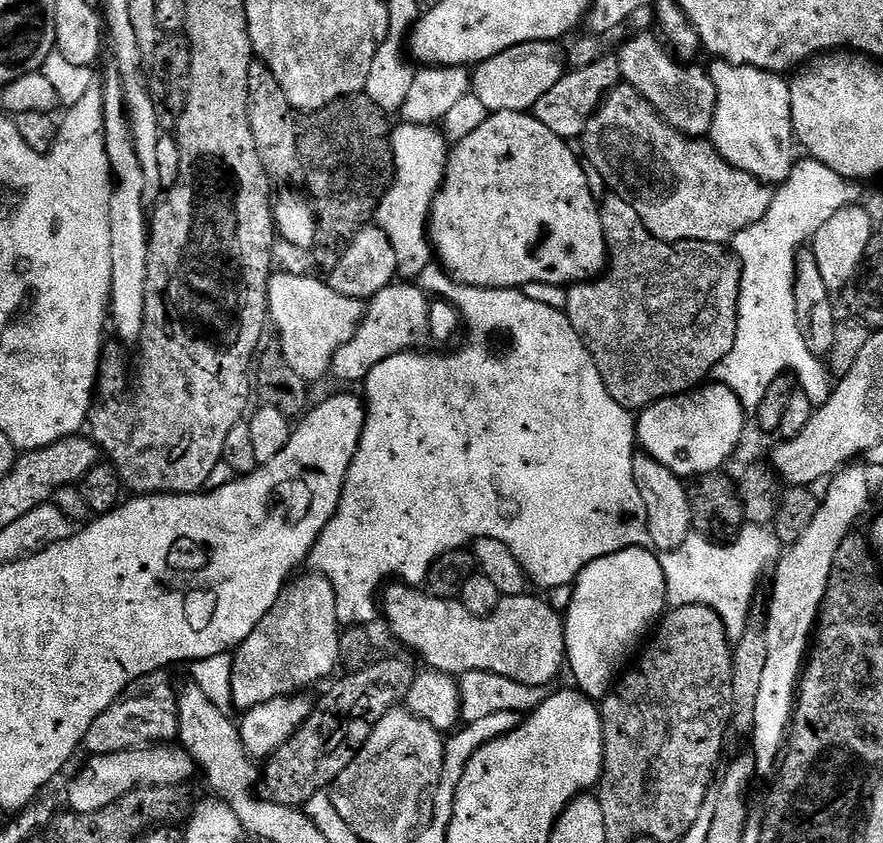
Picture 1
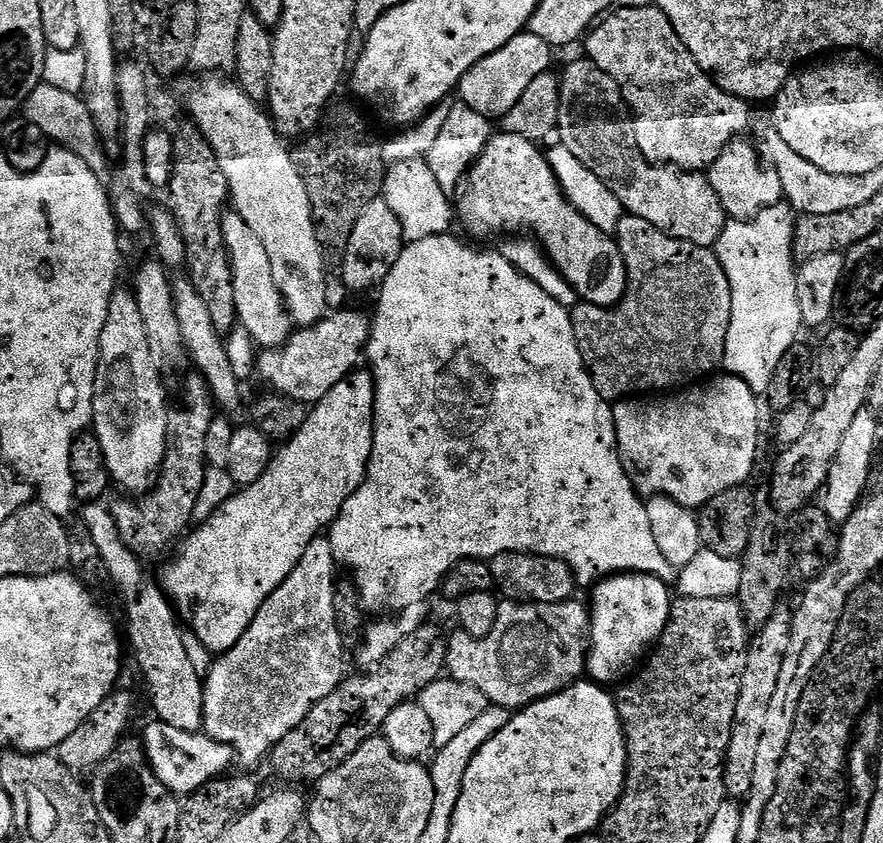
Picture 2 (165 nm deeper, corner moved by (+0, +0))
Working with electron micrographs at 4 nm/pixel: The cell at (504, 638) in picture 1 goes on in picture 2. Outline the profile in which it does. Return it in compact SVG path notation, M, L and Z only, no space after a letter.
M571 598L560 604L531 604L505 599L497 610L496 625L486 637L476 640L461 630L448 636L447 675L482 690L489 705L509 710L526 708L535 700L552 696L577 683L585 675L590 651L590 612L577 600Z

